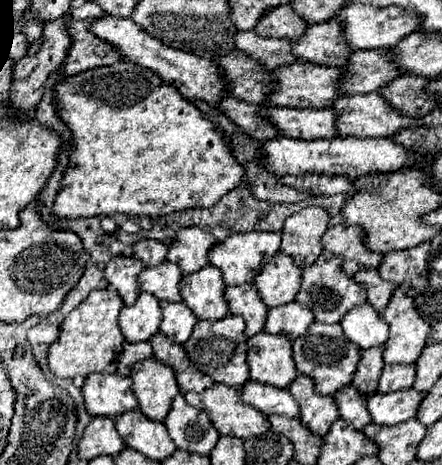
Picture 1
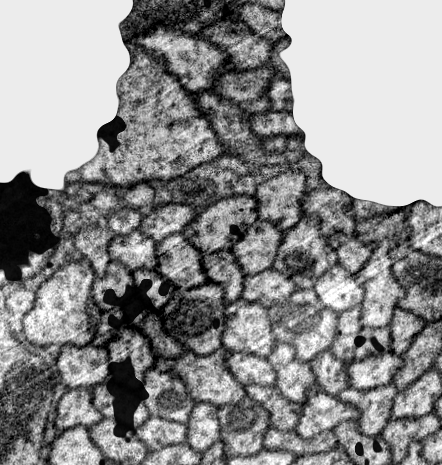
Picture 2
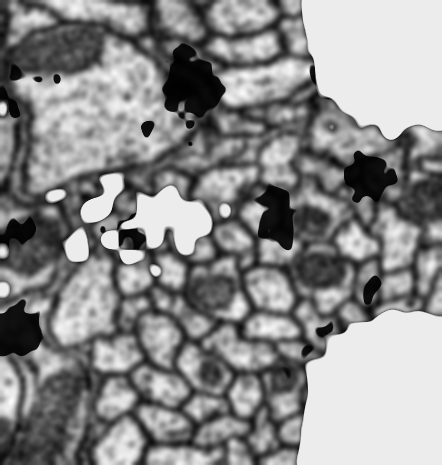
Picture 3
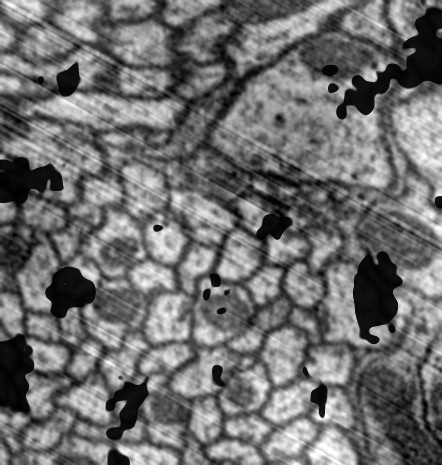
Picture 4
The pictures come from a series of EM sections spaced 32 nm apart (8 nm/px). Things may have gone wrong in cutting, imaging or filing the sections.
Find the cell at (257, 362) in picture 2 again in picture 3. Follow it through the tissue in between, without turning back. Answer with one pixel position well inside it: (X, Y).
(260, 325)

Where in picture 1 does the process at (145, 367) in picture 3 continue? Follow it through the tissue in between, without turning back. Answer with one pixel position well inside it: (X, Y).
(151, 439)

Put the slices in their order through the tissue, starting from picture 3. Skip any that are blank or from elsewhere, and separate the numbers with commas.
3, 1, 4, 2

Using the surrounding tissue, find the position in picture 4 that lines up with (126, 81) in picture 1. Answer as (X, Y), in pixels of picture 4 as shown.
(334, 50)

